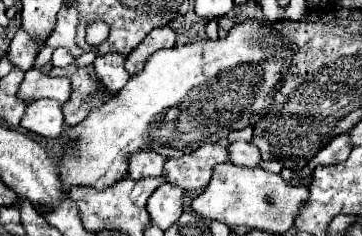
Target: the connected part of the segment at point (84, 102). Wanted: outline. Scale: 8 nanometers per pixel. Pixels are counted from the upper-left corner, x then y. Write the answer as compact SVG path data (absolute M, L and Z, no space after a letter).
M73 63L67 67L53 67L49 75L71 79L71 99L63 105L65 123L71 127L81 123L93 109L105 105L113 97L99 85L93 65L77 67Z

